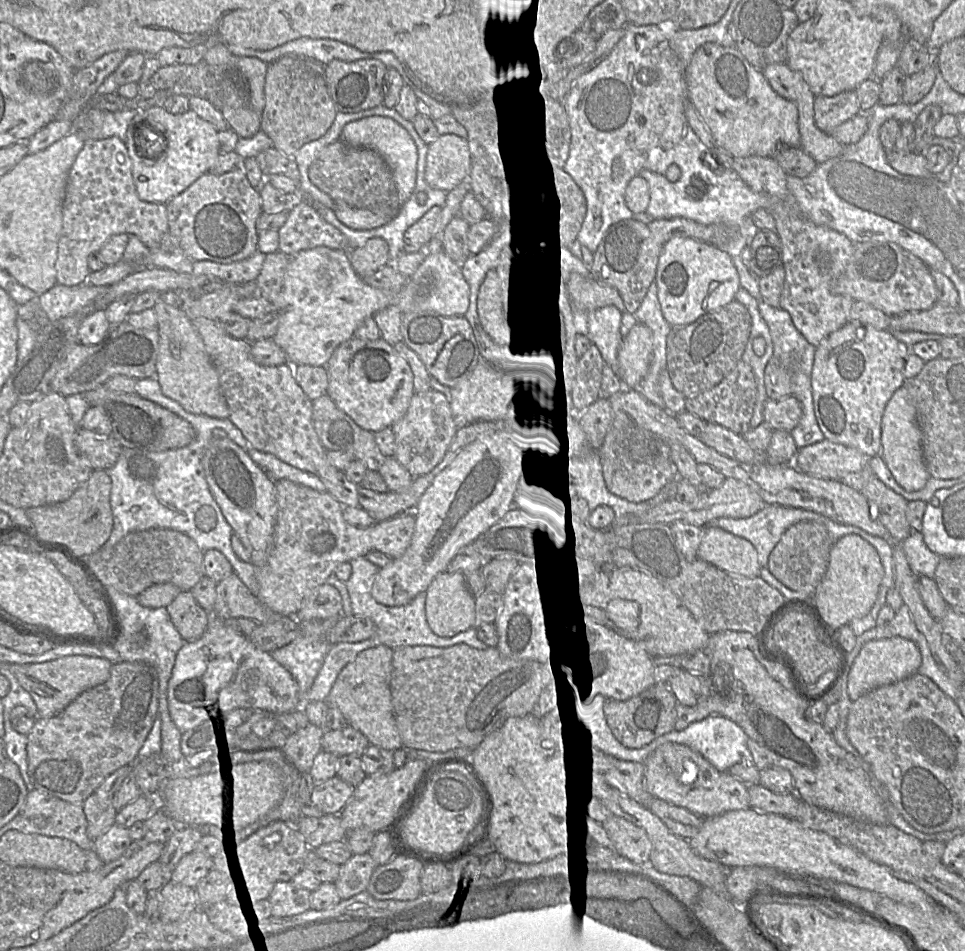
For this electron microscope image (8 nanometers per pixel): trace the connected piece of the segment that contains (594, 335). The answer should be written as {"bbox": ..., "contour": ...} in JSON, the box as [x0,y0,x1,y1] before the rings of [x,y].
{"bbox":[588,305,622,375],"contour":[[[613,305],[588,312],[588,338],[597,346],[606,365],[619,375],[618,351],[622,343],[622,312]]]}

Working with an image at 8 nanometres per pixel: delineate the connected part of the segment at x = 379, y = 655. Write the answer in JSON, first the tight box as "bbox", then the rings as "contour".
{"bbox":[324,645,403,751],"contour":[[[385,645],[361,651],[342,669],[324,700],[329,708],[340,710],[347,723],[359,730],[369,744],[391,751],[403,747],[395,722],[390,688],[393,653],[394,649]]]}

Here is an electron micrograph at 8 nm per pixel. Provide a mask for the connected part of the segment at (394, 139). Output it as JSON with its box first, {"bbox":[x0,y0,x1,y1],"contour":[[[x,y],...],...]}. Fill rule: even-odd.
{"bbox":[340,116,418,204],"contour":[[[368,116],[347,123],[340,139],[353,147],[374,150],[382,156],[392,171],[400,204],[408,201],[416,185],[418,152],[414,139],[403,126],[389,117]]]}

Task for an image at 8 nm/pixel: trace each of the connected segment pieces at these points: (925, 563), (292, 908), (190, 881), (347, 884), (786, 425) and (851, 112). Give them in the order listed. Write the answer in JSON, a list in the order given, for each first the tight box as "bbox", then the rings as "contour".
[{"bbox":[901,531,942,578],"contour":[[[911,531],[901,545],[915,575],[934,578],[936,568],[942,557],[927,547],[922,533]]]},{"bbox":[267,881,310,916],"contour":[[[293,881],[277,882],[269,894],[269,904],[276,904],[276,911],[267,914],[287,916],[302,913],[310,908],[310,895],[310,889]]]},{"bbox":[170,851,214,888],"contour":[[[198,851],[185,855],[171,873],[170,881],[194,888],[214,869],[214,861]]]},{"bbox":[334,852,376,899],"contour":[[[368,852],[352,854],[346,862],[340,865],[339,875],[334,881],[340,899],[349,898],[366,890],[376,867],[376,862]]]},{"bbox":[764,396,802,432],"contour":[[[789,396],[784,399],[768,399],[764,406],[764,422],[771,428],[791,432],[800,422],[802,407],[800,402]]]},{"bbox":[814,91,861,134],"contour":[[[845,91],[835,96],[816,96],[814,121],[826,134],[861,112],[855,91]]]}]

